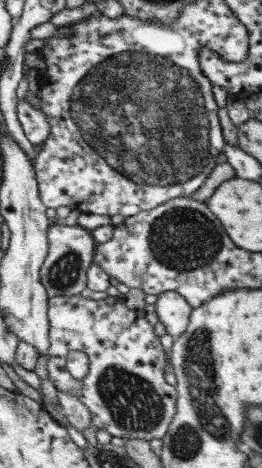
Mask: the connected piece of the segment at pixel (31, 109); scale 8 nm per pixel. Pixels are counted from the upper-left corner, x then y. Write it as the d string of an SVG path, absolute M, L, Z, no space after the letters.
M23 98L18 102L18 117L27 138L34 145L43 145L49 138L52 128L49 117L45 115L42 107L37 108L35 104Z

